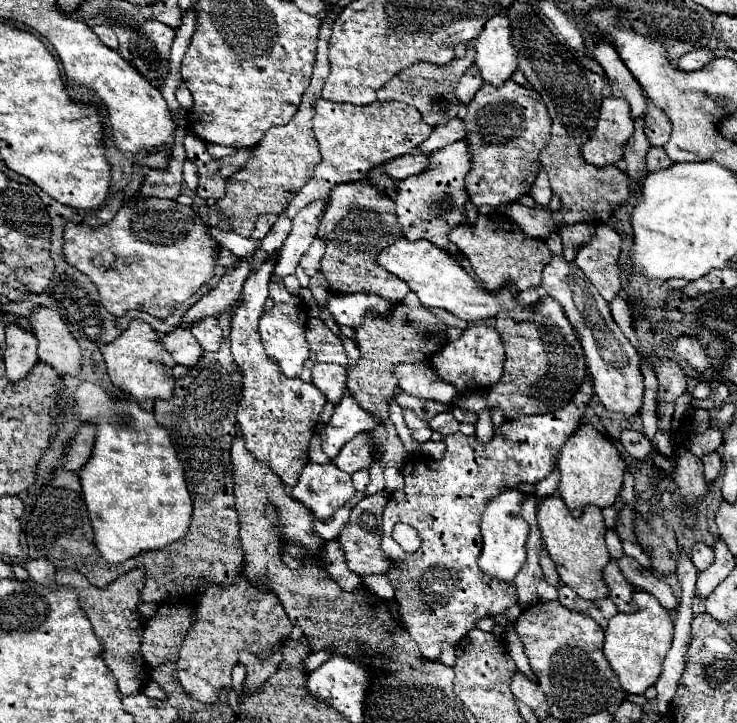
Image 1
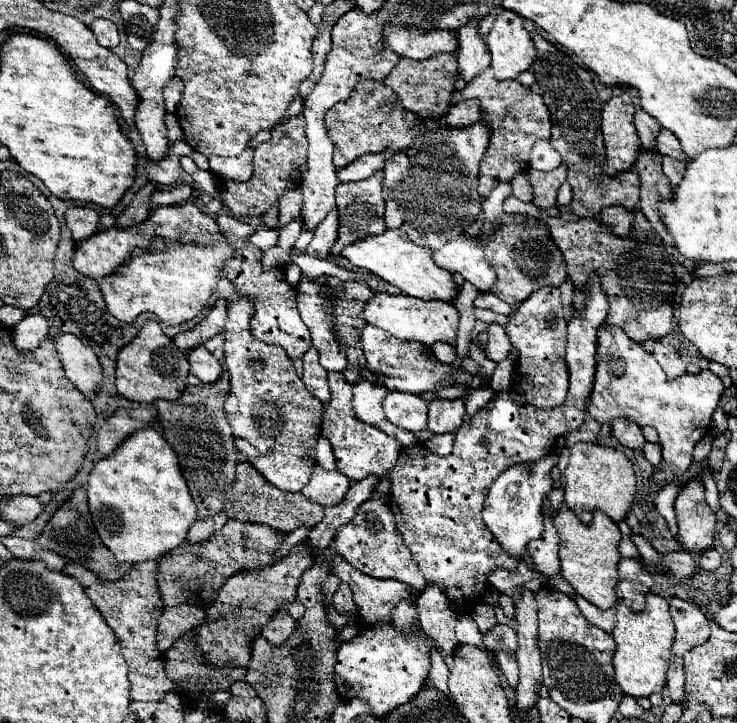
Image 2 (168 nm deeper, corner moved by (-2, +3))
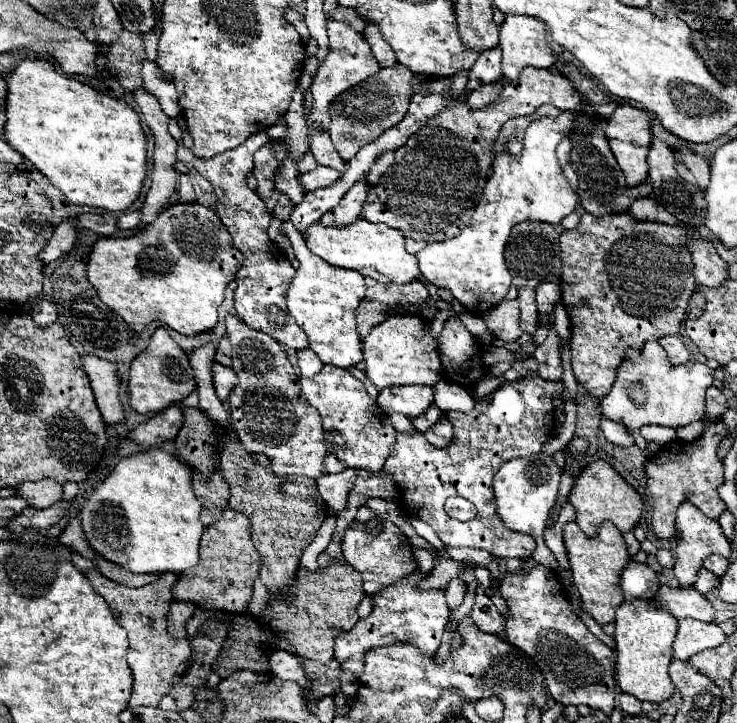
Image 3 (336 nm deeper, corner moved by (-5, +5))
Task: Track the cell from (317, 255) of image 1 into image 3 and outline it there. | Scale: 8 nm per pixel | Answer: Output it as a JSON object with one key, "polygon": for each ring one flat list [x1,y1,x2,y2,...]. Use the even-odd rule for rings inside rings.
{"polygon":[[363,177,345,193,345,197,339,201,339,205,331,211,335,215,335,223,337,225,351,225,353,221,357,221,361,217,365,197,367,197,367,183]]}

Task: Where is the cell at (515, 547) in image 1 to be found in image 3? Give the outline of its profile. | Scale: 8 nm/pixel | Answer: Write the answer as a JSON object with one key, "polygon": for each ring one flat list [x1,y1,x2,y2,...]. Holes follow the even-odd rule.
{"polygon":[[543,453,531,455,531,457,521,457,521,459,511,459,507,461,495,475,493,479,493,491,495,491,495,505,497,505,497,515,501,523,507,529,527,533,535,539,536,558,538,563,549,569,556,570,558,562,553,553,546,546,543,533,547,527,547,517,551,507,555,505,557,499,557,489,559,489,559,477,561,471,557,461,553,457,547,457]]}

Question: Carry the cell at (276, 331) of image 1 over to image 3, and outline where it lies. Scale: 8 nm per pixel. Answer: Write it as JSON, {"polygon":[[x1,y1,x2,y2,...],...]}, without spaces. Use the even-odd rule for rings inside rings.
{"polygon":[[265,131,255,133,237,149,229,149,221,153,221,157,193,159,193,167,211,181,215,195,217,195,215,213,219,215,223,225,229,229,235,247,245,255,241,269,235,273,235,283,237,283,235,309,237,309,239,319,247,323,251,329,271,335,281,345,301,351,309,347,309,339,305,337,305,331,297,325,297,321,289,317,289,311,285,305,285,297,295,277,295,269,291,261,285,257,285,253,275,243,271,243,267,235,271,213,265,207,265,203,247,185,247,177,253,171,253,153,267,141,269,141,269,135]]}

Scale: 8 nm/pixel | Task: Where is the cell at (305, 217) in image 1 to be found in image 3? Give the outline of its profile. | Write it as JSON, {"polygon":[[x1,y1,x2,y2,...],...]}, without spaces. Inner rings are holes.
{"polygon":[[331,19,327,21,327,35,329,35,329,53,325,57,325,61,321,63,317,77,311,83,311,95,313,95,313,105,309,109,309,117,307,123,309,125,317,125,321,129,327,131,329,123,327,123,327,107,335,101,335,97,339,97,343,91,347,91,349,87,357,85,359,81,367,79,369,75,375,75,381,67,377,65,377,59,373,57,369,43,365,41,365,37,351,27,351,23,347,21,337,21]]}

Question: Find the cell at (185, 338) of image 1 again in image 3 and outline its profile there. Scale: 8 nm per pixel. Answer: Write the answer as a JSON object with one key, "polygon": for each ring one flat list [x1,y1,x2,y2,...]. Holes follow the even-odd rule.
{"polygon":[[213,363,213,385,217,389,217,397,225,401,231,393,231,389,237,385,237,375,233,373,231,367,225,367,221,363]]}

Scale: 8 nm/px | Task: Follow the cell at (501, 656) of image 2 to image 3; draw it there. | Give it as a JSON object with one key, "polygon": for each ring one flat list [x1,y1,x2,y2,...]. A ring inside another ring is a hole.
{"polygon":[[477,591,477,597,475,597,475,605,473,605,473,611,471,611,471,619,473,623,485,631,485,633,493,633,501,639,507,641,507,635,505,635,505,619,501,617,501,613,495,609,491,597,483,591,479,593]]}

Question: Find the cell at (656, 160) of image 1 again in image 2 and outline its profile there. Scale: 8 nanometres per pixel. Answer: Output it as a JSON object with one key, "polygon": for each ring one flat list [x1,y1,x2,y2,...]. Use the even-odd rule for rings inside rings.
{"polygon":[[662,157,662,169,664,169,664,175,670,179,670,183,676,187,682,177,684,177,684,171,686,171,686,165,678,163,676,159,668,159,668,157]]}

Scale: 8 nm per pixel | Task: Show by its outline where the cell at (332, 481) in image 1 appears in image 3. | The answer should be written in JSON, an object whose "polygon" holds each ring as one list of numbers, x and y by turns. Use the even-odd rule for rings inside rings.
{"polygon":[[343,469,341,473,335,475,327,475,323,473,321,477,315,479,317,491,321,495,321,499,333,509,333,511,341,511,347,505,347,493,353,487,357,469]]}

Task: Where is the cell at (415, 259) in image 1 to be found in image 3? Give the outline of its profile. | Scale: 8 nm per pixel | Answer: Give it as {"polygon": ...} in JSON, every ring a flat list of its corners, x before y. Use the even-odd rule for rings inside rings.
{"polygon":[[359,217,359,221,339,227,323,227,319,223,311,225,305,233,307,247,325,259,327,263,335,267,347,267,359,271,363,277,377,279,381,283,397,283,397,285,407,285,409,281,415,281,421,277,419,265,417,265,417,255,407,253,405,249,405,237,401,231,385,227,383,223,369,223]]}

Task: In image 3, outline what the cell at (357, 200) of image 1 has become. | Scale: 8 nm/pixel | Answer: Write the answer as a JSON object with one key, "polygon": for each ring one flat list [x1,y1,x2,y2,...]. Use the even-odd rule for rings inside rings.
{"polygon":[[385,153,385,155,381,155,377,161,375,161,375,165,369,169,369,173,367,173,367,185,369,185,369,189,373,187,373,185,377,185,377,181,381,179,381,175,387,171,387,167,393,163,393,153]]}

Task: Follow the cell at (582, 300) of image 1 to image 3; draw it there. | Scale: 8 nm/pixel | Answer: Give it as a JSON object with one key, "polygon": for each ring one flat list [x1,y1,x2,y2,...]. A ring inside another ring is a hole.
{"polygon":[[647,341,643,349,627,349,611,391,599,401,599,413,625,423,629,429,641,429,651,423,677,429,705,417,705,391,711,385,713,369,709,365,699,361,671,365,659,341]]}

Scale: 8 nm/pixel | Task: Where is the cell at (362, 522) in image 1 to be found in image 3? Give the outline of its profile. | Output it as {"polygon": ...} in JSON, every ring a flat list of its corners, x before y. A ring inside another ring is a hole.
{"polygon":[[367,505,357,511,355,525,351,525,343,535,343,555,345,561,363,575,363,589,371,595,375,595,381,587,389,587,417,571,413,547,405,533,391,521,377,515]]}

